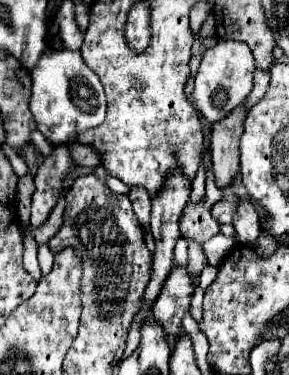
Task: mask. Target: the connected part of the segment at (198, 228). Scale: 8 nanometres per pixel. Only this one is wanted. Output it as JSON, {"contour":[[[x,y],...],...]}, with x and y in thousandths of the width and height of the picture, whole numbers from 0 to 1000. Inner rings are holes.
{"contour":[[[734,435],[713,459],[709,536],[702,541],[647,541],[619,605],[633,637],[706,648],[716,637],[761,621],[761,597],[734,579],[730,557],[740,539],[768,528],[768,517],[740,480]]]}

